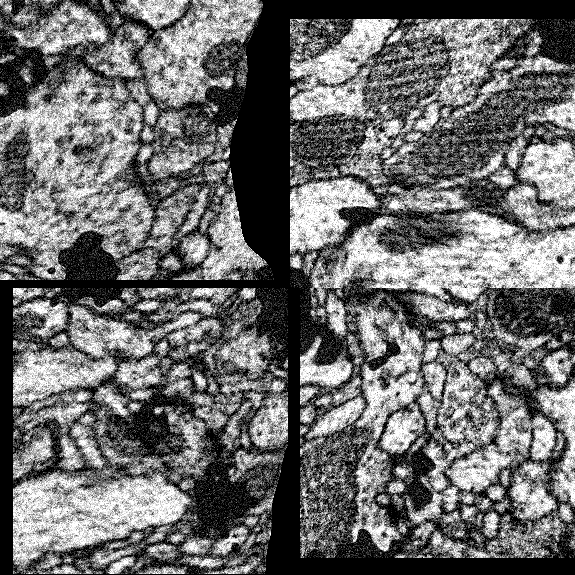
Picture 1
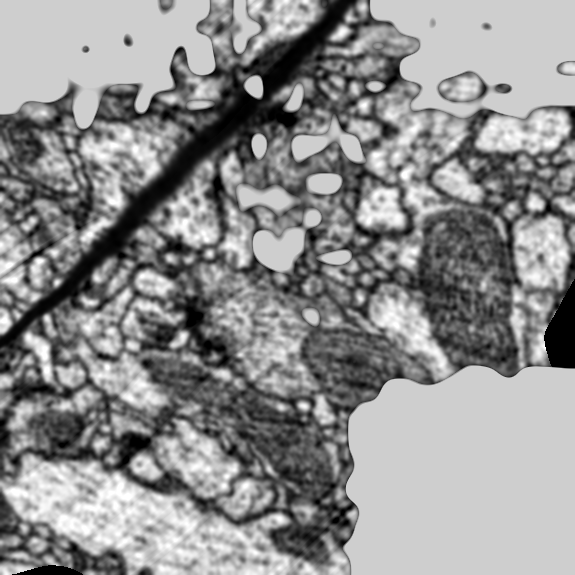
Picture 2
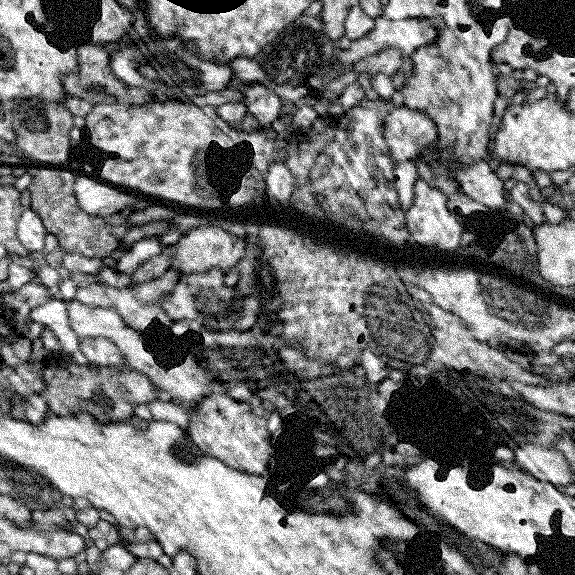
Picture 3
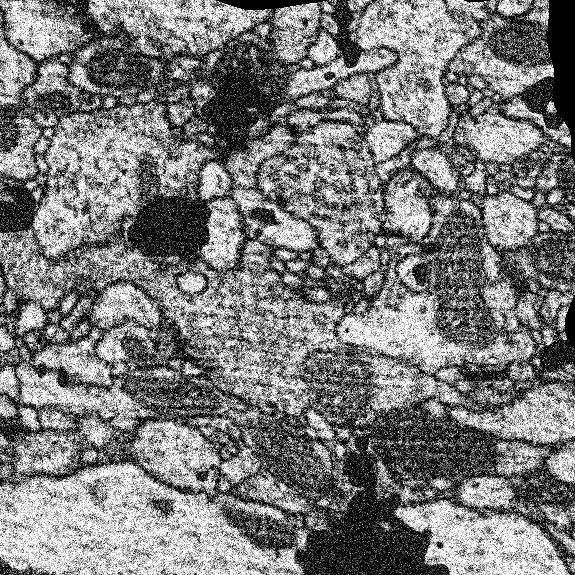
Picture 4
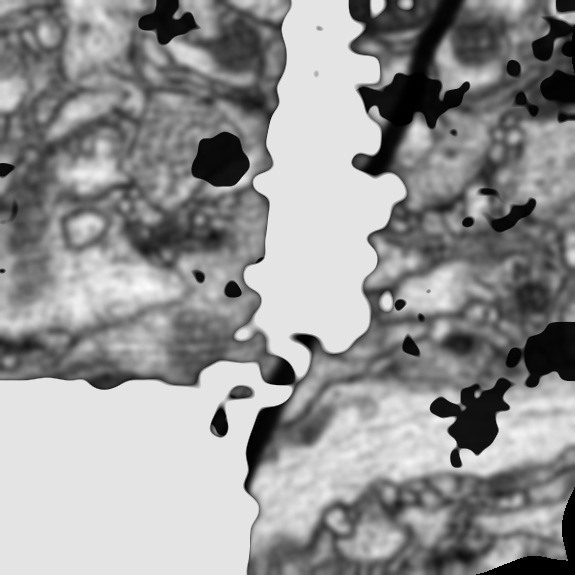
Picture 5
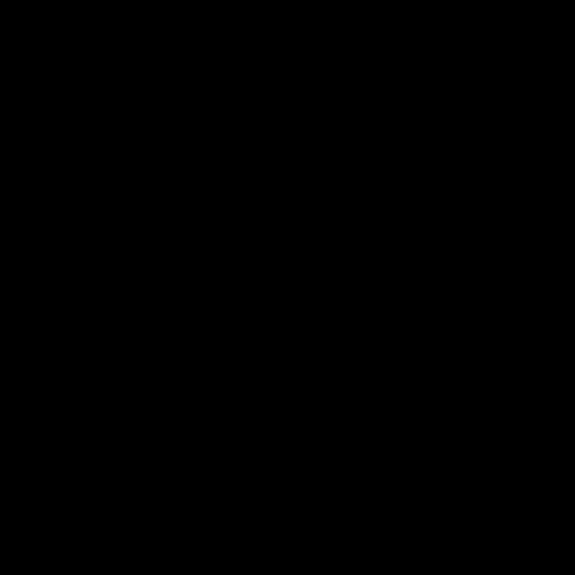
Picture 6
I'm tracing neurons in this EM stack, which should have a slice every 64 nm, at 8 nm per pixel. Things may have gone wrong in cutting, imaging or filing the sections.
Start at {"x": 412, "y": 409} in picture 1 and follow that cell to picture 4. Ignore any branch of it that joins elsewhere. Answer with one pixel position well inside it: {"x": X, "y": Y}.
{"x": 408, "y": 196}

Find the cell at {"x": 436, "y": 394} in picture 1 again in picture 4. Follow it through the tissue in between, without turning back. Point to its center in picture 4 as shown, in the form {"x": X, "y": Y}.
{"x": 385, "y": 139}

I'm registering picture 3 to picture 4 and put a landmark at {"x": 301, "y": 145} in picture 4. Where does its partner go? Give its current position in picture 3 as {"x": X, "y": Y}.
{"x": 335, "y": 133}

